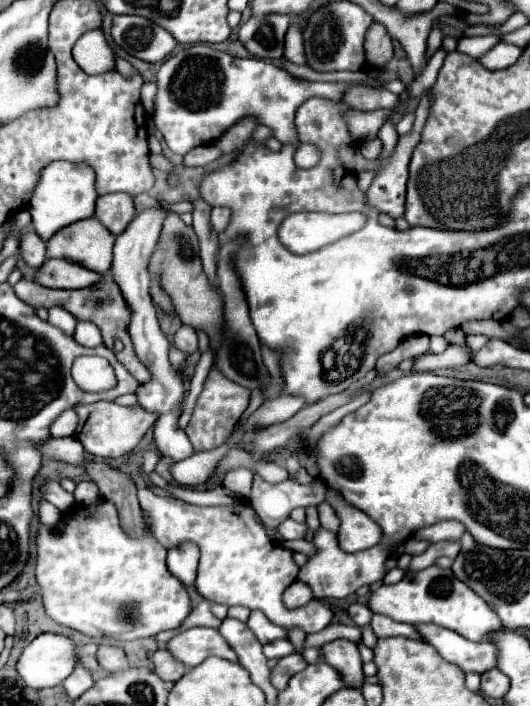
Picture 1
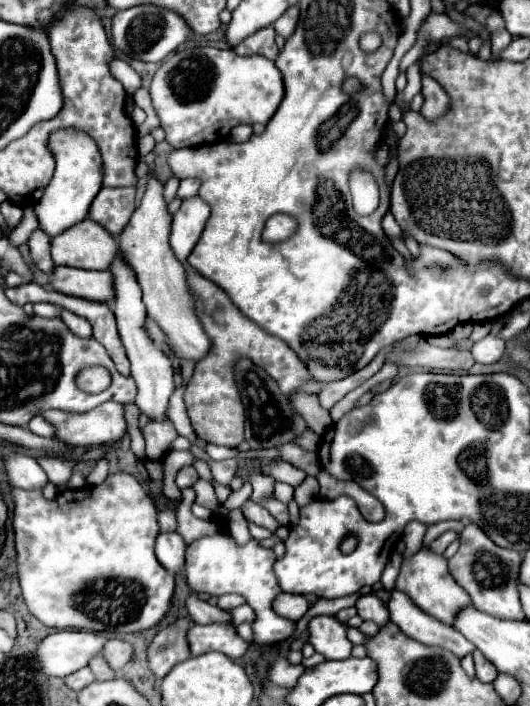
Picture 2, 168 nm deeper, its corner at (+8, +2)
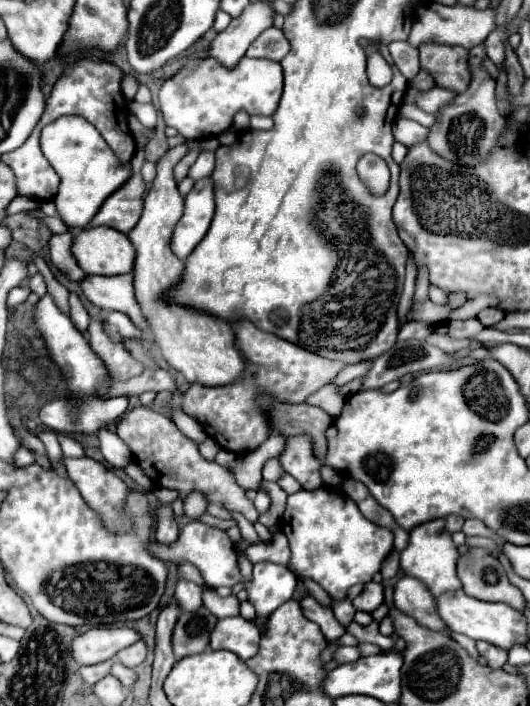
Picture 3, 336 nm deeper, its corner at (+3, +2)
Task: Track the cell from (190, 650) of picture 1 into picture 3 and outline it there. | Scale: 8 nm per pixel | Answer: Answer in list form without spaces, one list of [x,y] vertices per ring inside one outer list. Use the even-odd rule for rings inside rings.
[[[240,615],[220,619],[210,635],[212,649],[226,649],[236,653],[242,661],[254,657],[258,653],[260,631],[254,621],[248,621]]]

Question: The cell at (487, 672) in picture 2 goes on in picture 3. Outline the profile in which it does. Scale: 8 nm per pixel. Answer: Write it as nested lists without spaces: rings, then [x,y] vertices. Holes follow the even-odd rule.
[[[478,641],[476,649],[478,649],[478,653],[482,657],[486,657],[488,667],[492,667],[492,669],[500,669],[506,663],[506,659],[508,659],[508,653],[504,649],[500,649],[496,645],[490,645],[486,641]]]

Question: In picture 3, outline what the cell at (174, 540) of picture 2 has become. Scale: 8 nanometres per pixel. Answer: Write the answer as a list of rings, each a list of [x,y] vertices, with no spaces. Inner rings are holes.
[[[168,503],[160,505],[154,521],[154,537],[160,543],[174,543],[178,539],[178,521],[174,519],[172,507]]]

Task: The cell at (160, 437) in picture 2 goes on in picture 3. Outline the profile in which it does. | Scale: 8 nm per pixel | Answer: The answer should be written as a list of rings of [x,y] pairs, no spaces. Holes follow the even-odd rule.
[[[136,407],[132,411],[126,411],[116,421],[116,431],[120,439],[128,443],[136,463],[142,467],[142,471],[150,477],[150,481],[156,487],[178,491],[178,499],[182,501],[188,497],[190,491],[198,491],[206,497],[208,503],[218,503],[226,511],[238,511],[250,523],[256,523],[258,513],[254,509],[254,503],[244,497],[244,489],[236,483],[234,473],[214,461],[206,461],[200,455],[198,447],[180,433],[180,429],[174,425],[170,417],[156,413],[148,407]]]

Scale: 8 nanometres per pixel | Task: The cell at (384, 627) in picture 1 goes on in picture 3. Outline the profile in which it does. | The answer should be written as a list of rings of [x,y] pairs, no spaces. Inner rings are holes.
[[[368,581],[362,589],[362,593],[352,601],[356,609],[360,611],[366,611],[366,613],[372,613],[380,603],[384,601],[384,589],[380,583],[374,583],[374,581]]]

